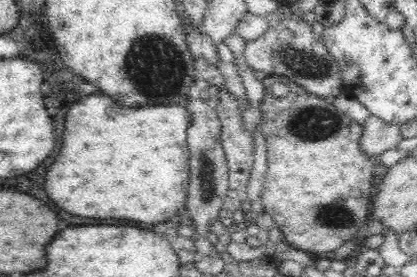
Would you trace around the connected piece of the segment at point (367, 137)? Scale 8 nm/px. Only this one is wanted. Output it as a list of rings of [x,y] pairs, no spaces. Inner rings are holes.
[[[374,115],[363,123],[361,149],[371,158],[395,149],[401,140],[401,125],[398,123],[385,123]]]

